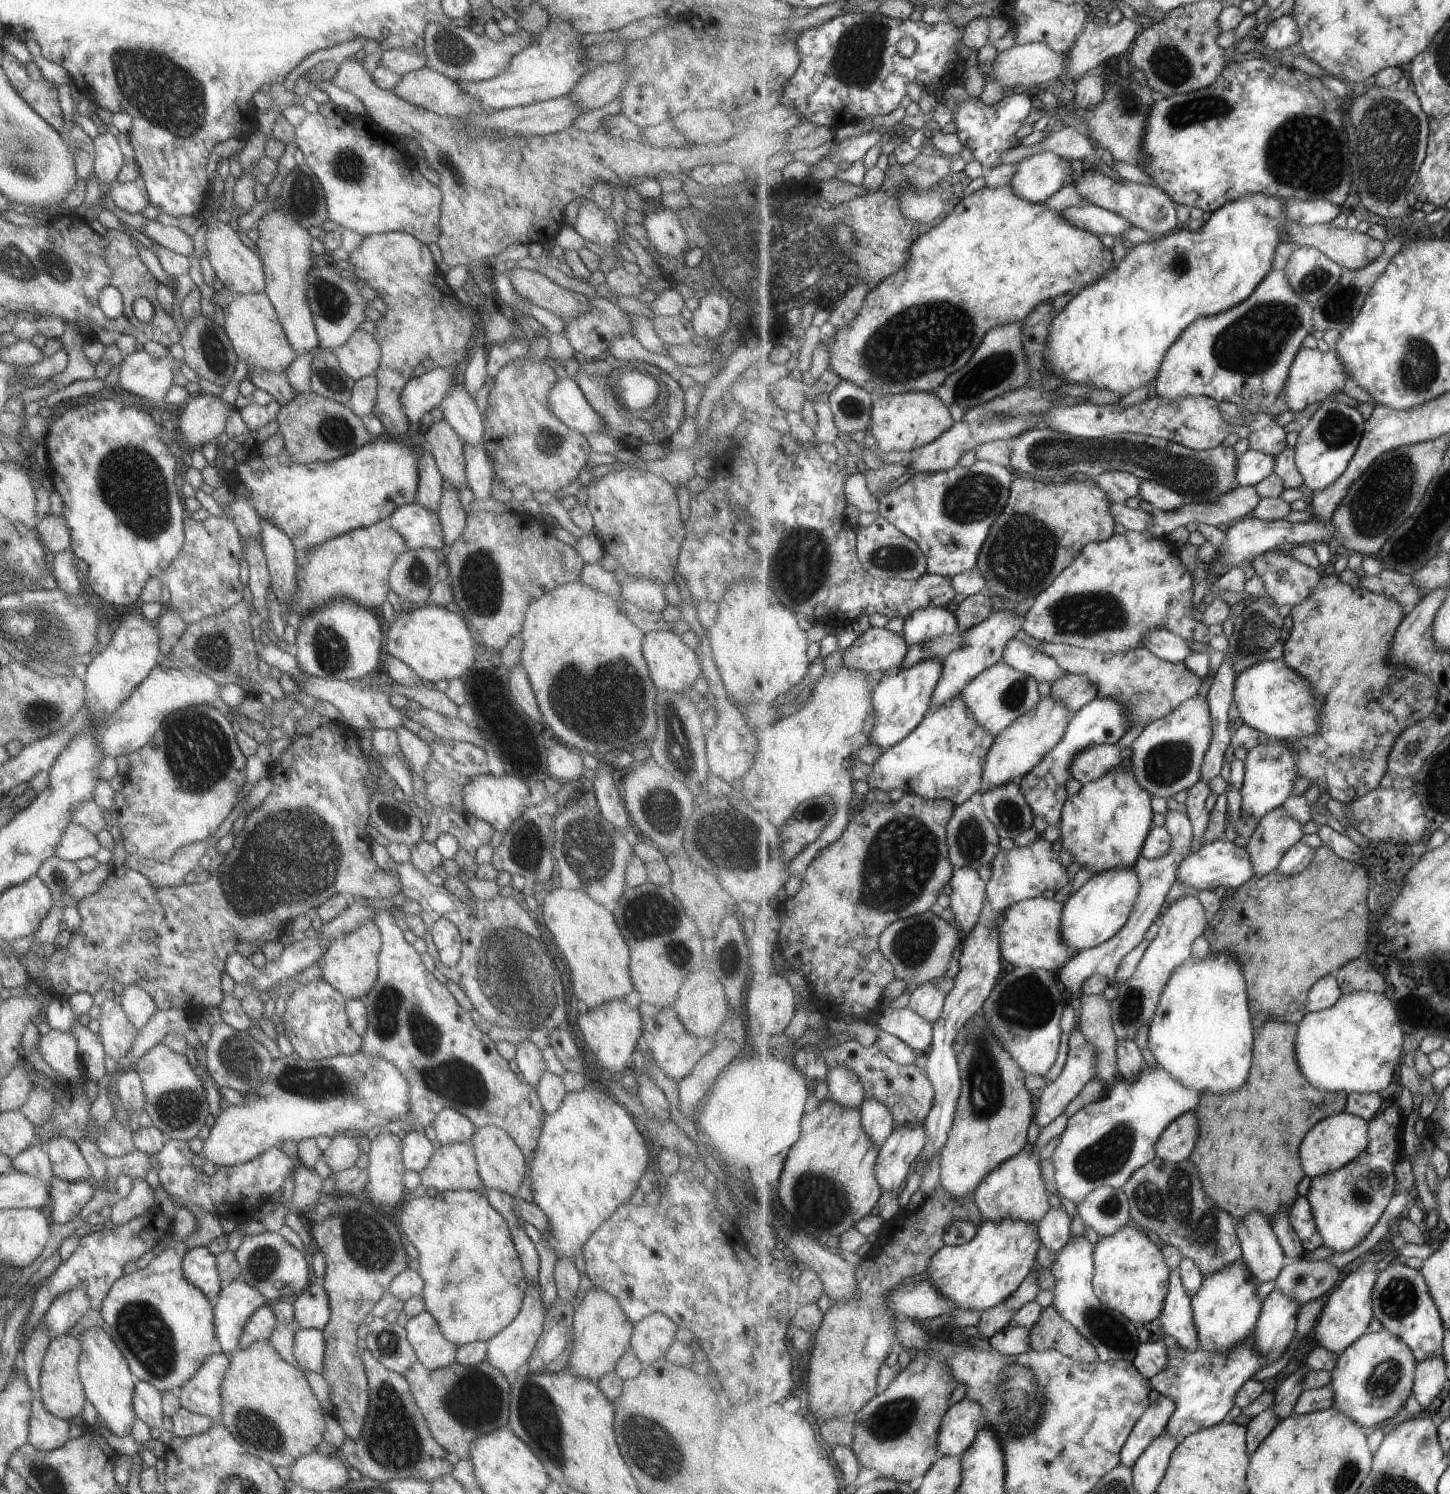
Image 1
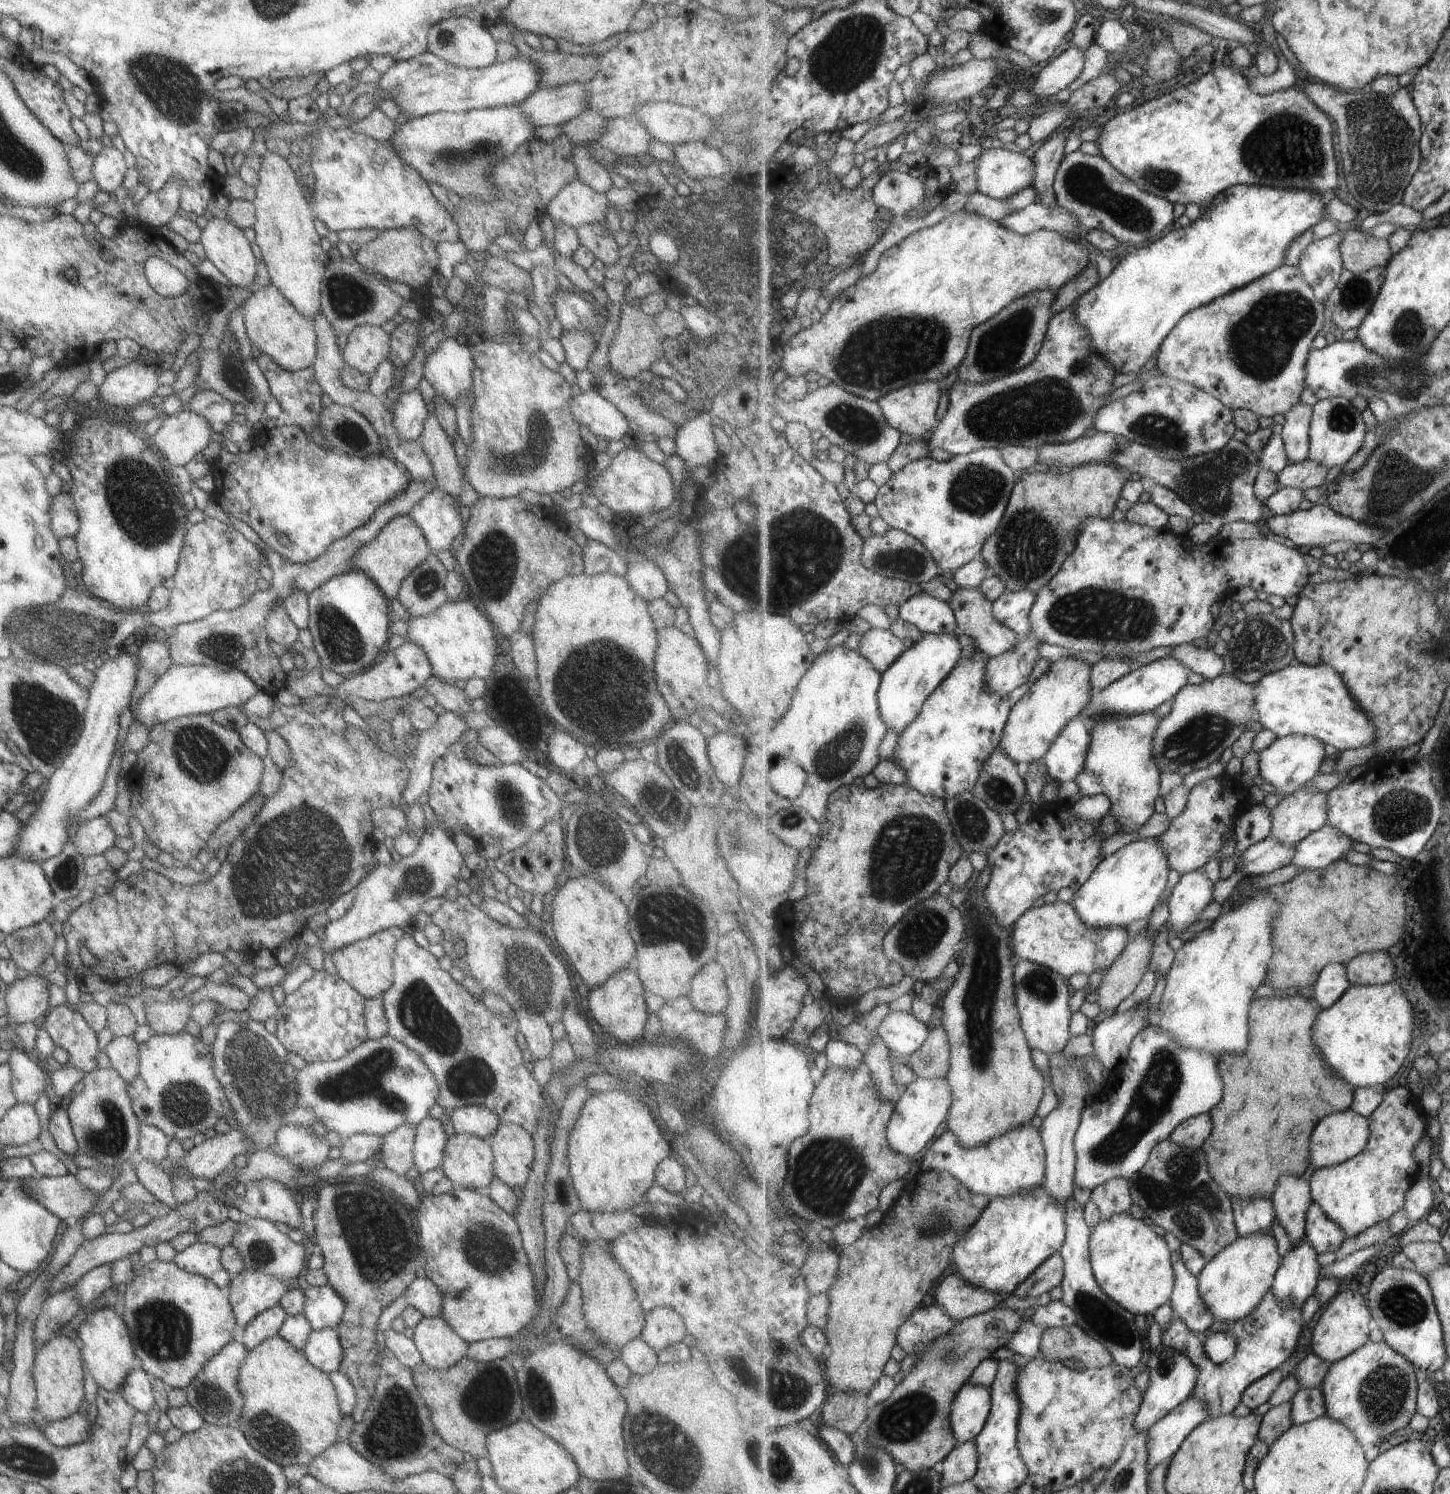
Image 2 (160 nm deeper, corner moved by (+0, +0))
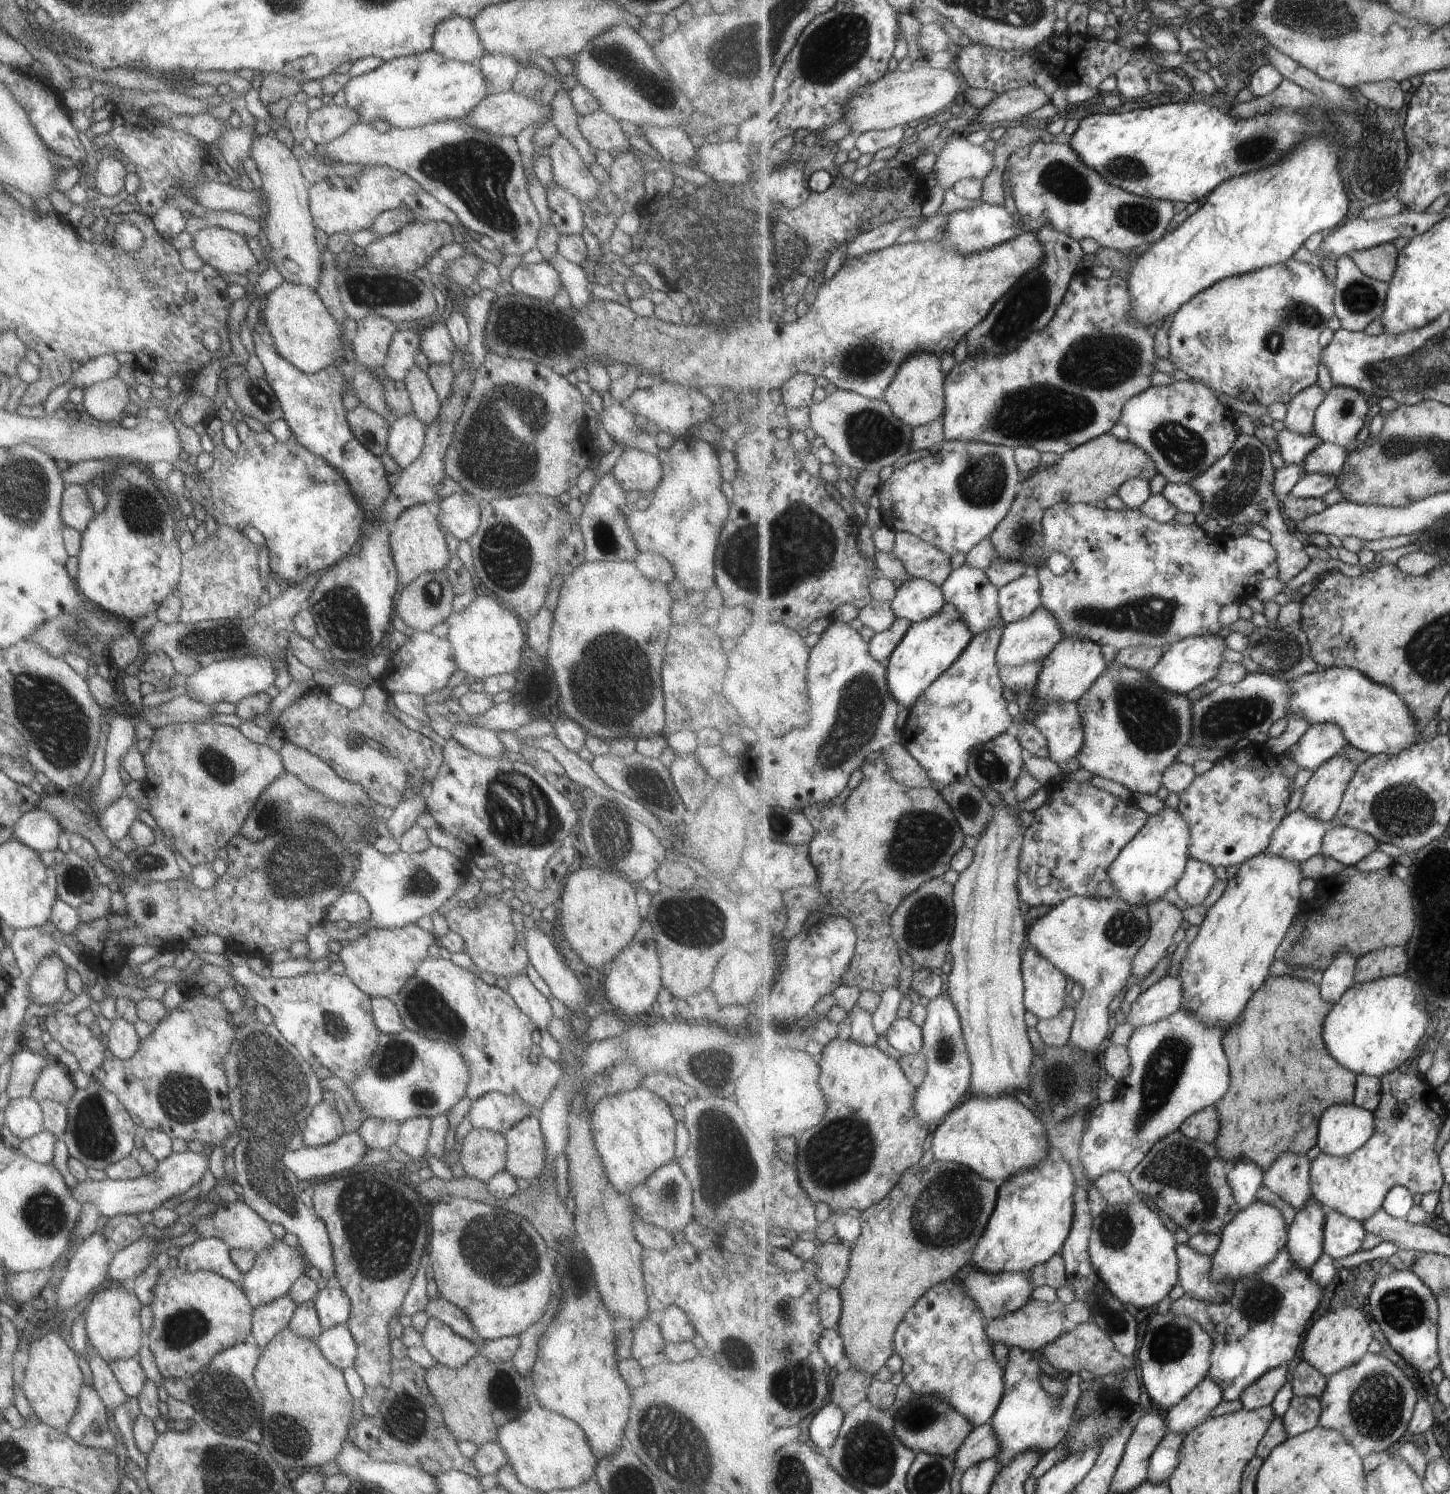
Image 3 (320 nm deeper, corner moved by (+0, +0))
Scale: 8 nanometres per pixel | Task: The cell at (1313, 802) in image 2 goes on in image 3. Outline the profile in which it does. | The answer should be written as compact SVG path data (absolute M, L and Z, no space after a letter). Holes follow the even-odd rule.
M1345 754L1325 762L1303 787L1300 809L1330 826L1340 811L1345 790L1356 776L1357 768L1357 764Z

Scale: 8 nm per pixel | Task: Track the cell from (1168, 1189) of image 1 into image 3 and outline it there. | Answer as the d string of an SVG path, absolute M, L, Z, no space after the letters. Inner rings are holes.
M1181 1129L1172 1132L1153 1146L1145 1160L1128 1175L1138 1192L1147 1194L1152 1202L1155 1202L1156 1209L1162 1210L1175 1222L1177 1228L1184 1229L1190 1236L1198 1232L1221 1235L1224 1228L1240 1214L1240 1202L1237 1202L1232 1185L1228 1181L1226 1160L1220 1156L1216 1144L1189 1138Z

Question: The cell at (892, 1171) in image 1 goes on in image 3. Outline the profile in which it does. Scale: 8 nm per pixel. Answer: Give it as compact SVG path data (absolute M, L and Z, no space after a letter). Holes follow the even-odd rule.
M946 991L930 1001L929 1014L922 1026L924 1050L928 1058L928 1071L923 1084L916 1089L916 1113L922 1125L933 1126L943 1120L956 1106L967 1099L972 1085L972 1060L962 1029L960 1014Z

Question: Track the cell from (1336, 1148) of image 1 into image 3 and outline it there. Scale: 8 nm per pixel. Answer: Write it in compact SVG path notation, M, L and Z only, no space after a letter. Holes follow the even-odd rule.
M1337 1104L1321 1116L1317 1146L1323 1154L1345 1157L1365 1147L1375 1134L1374 1112L1355 1104Z

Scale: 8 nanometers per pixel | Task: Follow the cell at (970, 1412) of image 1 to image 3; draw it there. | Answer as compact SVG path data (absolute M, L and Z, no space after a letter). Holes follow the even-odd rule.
M949 1279L948 1281L939 1283L936 1287L933 1287L931 1291L927 1292L923 1298L920 1298L917 1301L917 1304L913 1306L912 1310L909 1311L907 1316L901 1321L895 1338L896 1352L903 1360L903 1365L901 1368L903 1381L910 1386L913 1394L915 1394L917 1397L919 1397L920 1394L934 1395L935 1397L938 1397L950 1407L953 1407L957 1411L961 1411L961 1414L964 1414L974 1424L974 1428L984 1425L989 1419L992 1419L995 1416L997 1409L1003 1400L1006 1389L1006 1366L1001 1366L1001 1362L999 1362L999 1360L995 1358L995 1354L993 1354L994 1344L988 1333L988 1322L988 1318L983 1314L983 1311L977 1304L977 1301L974 1301L973 1295L964 1287L961 1280L953 1282L953 1280Z

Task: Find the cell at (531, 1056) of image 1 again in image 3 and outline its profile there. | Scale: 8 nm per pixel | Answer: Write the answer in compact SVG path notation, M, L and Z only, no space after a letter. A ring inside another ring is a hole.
M524 974L509 978L506 992L517 1006L517 1010L523 1012L537 1026L538 1032L547 1031L547 1024L552 1015L549 1002L533 988Z

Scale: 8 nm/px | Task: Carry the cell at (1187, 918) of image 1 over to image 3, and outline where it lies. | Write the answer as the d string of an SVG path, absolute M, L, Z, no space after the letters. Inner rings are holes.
M1190 859L1184 876L1177 882L1175 889L1185 903L1190 906L1203 904L1215 886L1217 876L1215 867L1197 859Z

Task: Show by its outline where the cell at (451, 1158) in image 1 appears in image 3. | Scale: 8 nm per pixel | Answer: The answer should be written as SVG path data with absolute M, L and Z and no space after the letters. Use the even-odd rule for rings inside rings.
M471 1128L457 1142L454 1161L461 1166L463 1176L486 1184L491 1176L503 1170L505 1150L505 1140L501 1134L483 1128Z

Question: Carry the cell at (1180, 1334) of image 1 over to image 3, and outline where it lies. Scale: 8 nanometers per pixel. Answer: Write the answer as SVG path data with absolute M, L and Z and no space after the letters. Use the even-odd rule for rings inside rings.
M1189 1243L1177 1245L1180 1257L1180 1284L1188 1295L1204 1303L1227 1302L1234 1294L1234 1280L1227 1277L1215 1282L1212 1279L1213 1255L1201 1254Z

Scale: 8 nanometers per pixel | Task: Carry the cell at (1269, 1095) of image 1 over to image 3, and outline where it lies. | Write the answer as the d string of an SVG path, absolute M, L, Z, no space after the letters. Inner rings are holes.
M1290 970L1283 976L1270 975L1264 987L1249 1000L1249 1008L1245 1008L1237 1026L1226 1030L1225 1052L1231 1062L1233 1084L1229 1096L1225 1096L1221 1104L1216 1104L1223 1126L1215 1142L1226 1162L1249 1159L1265 1170L1276 1162L1282 1152L1306 1156L1317 1145L1321 1116L1337 1104L1354 1104L1358 1074L1339 1064L1323 1040L1323 1024L1333 1008L1334 1004L1325 1002L1321 996L1319 984L1299 971ZM1279 1058L1281 1066L1285 1064L1289 1070L1289 1084L1295 1084L1291 1086L1293 1090L1289 1090L1293 1096L1279 1090ZM1305 1112L1311 1112L1315 1118L1307 1118L1307 1124L1301 1126L1299 1120Z

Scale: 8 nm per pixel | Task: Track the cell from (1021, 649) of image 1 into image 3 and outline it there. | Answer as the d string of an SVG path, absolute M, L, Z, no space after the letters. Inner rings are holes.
M966 562L955 568L947 581L941 586L946 602L953 604L961 614L965 624L972 629L974 636L985 634L989 628L1005 628L1007 621L1001 617L999 606L999 589L993 586L986 570L973 568Z

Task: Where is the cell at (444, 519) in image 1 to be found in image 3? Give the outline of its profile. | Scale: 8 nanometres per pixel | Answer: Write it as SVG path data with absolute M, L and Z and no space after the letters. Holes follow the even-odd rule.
M413 365L407 370L402 382L404 383L413 415L424 426L433 424L437 420L440 404L439 398L433 392L433 388L429 386L429 380L427 380L425 372Z

